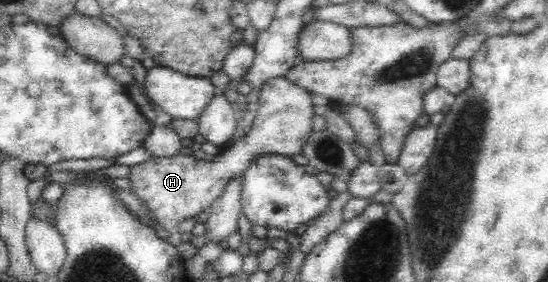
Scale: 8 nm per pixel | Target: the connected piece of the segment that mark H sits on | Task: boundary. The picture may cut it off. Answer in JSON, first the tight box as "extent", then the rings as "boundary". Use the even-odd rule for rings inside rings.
{"extent":[128,75,315,247],"boundary":[[[281,75],[263,83],[258,103],[258,111],[250,131],[227,150],[216,154],[213,161],[197,160],[193,156],[179,153],[169,157],[151,156],[143,164],[131,167],[128,178],[133,185],[133,195],[146,203],[156,219],[145,224],[161,225],[170,234],[170,244],[177,247],[182,242],[178,224],[207,211],[233,178],[243,176],[255,156],[279,154],[292,157],[294,154],[301,154],[306,138],[313,132],[311,118],[315,114],[309,92]]]}

